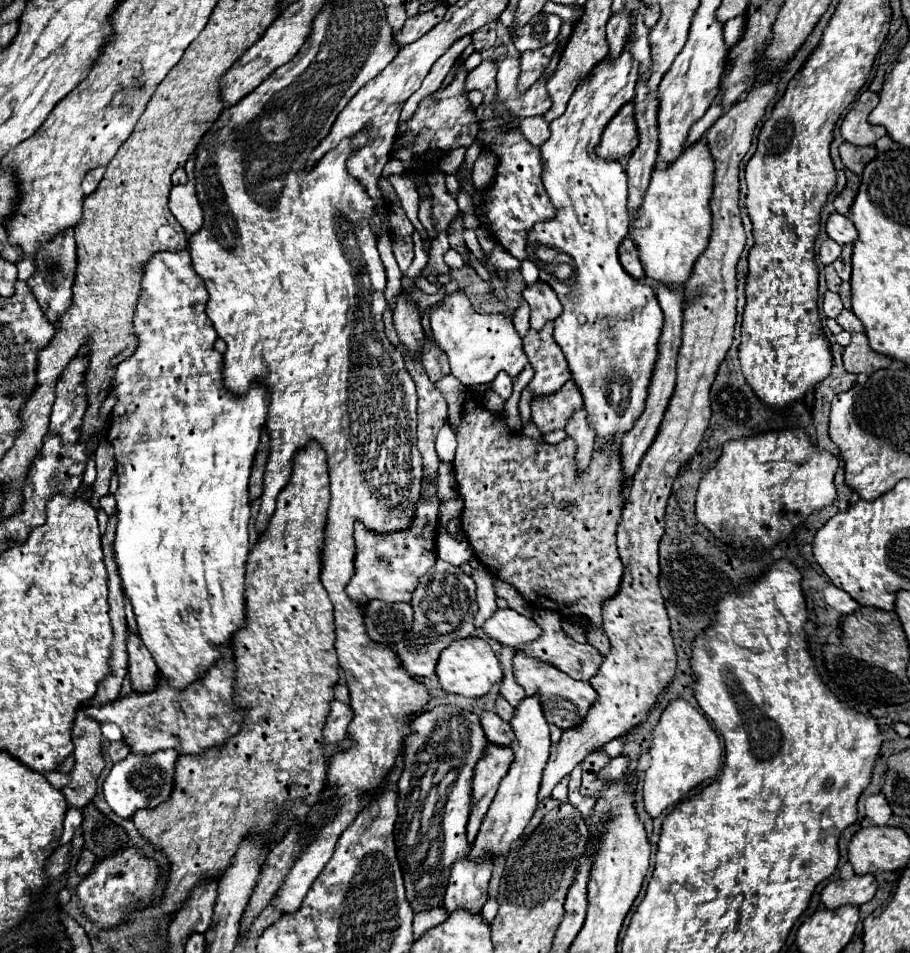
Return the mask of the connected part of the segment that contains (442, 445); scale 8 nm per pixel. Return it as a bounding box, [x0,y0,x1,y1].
[436,423,456,463]

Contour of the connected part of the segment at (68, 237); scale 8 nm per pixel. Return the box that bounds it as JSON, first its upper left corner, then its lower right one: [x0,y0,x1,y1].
[28,229,76,323]

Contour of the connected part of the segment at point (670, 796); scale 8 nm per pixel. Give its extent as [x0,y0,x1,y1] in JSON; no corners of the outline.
[642,699,722,819]

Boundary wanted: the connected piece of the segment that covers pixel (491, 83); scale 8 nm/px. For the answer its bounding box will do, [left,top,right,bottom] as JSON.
[466,59,498,109]

